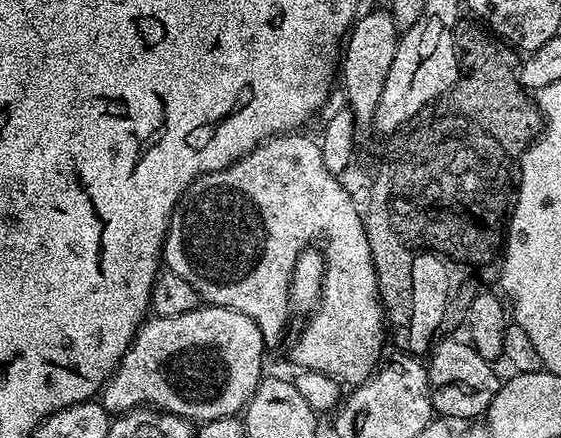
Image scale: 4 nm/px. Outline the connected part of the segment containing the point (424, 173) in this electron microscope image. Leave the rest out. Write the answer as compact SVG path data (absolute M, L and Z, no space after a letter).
M460 18L455 25L455 54L459 57L459 80L433 103L422 107L412 119L402 123L396 131L391 132L386 140L387 148L383 151L383 160L375 171L375 180L371 183L371 192L367 195L367 211L362 212L365 233L369 241L369 249L373 257L373 265L379 282L379 297L383 305L386 326L389 328L389 339L396 343L400 352L423 357L432 350L439 330L444 327L451 333L455 326L464 322L467 306L474 301L481 290L481 276L471 271L479 261L490 268L500 258L505 247L505 220L513 203L513 180L517 175L517 164L535 142L544 126L545 120L537 106L536 100L519 83L516 52L504 40L488 33L478 22L470 18Z

